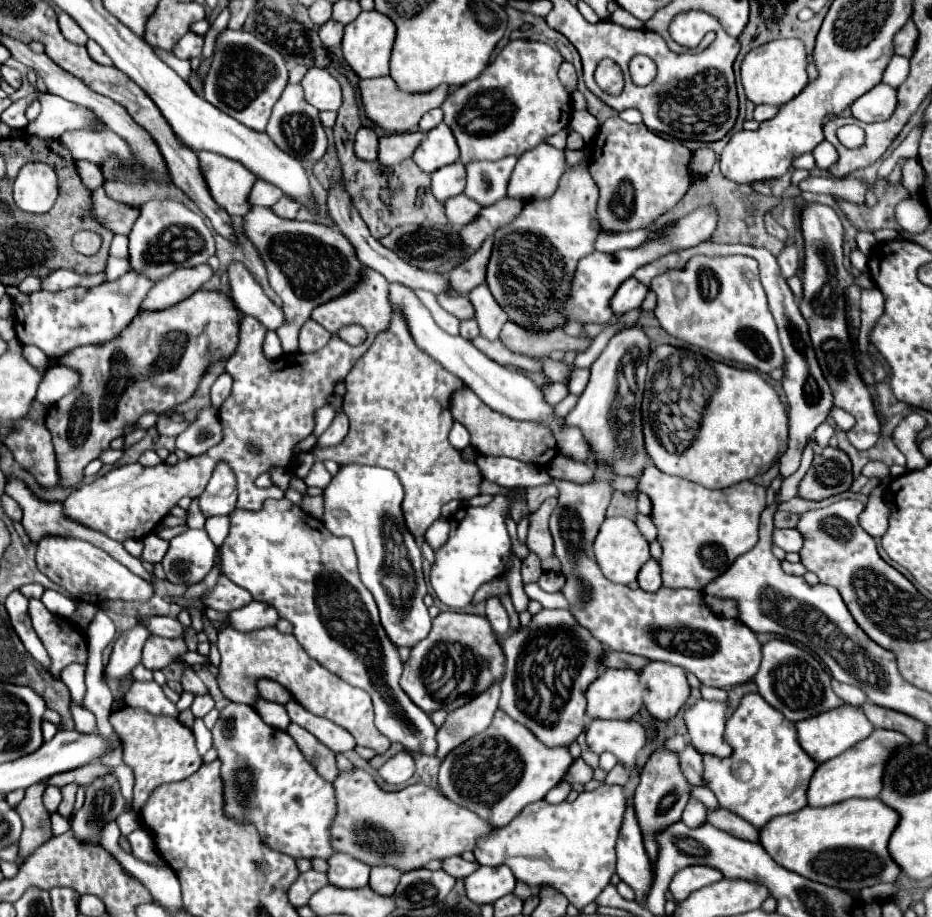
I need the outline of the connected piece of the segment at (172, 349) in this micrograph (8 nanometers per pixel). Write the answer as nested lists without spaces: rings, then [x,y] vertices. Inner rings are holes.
[[[197,291],[189,299],[165,309],[161,313],[141,313],[135,317],[121,337],[105,345],[85,345],[69,351],[61,365],[71,365],[81,371],[81,383],[47,413],[47,425],[53,435],[53,447],[57,453],[57,465],[63,485],[77,485],[83,479],[83,469],[89,461],[97,459],[101,451],[109,449],[109,443],[123,435],[123,427],[131,421],[137,421],[145,411],[155,411],[159,415],[169,413],[177,405],[189,401],[201,377],[207,373],[213,361],[227,361],[239,343],[239,311],[233,301],[219,291]]]

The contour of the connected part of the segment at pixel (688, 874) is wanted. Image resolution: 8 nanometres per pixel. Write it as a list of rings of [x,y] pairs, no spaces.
[[[691,865],[691,867],[685,867],[675,873],[675,877],[669,885],[669,891],[673,893],[673,897],[677,901],[685,901],[693,891],[697,891],[705,885],[711,885],[715,881],[721,881],[721,879],[723,879],[723,873],[713,867]]]

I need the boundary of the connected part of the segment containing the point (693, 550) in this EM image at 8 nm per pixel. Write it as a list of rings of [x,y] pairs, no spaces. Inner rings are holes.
[[[649,463],[639,481],[639,491],[647,493],[653,503],[651,519],[659,531],[657,541],[663,547],[659,563],[665,587],[703,591],[741,553],[747,553],[757,543],[759,517],[765,509],[765,489],[761,485],[743,481],[729,489],[705,489],[683,477],[663,473]]]

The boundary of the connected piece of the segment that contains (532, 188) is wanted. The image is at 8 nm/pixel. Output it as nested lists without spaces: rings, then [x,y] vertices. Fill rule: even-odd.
[[[547,143],[525,151],[511,175],[507,195],[529,199],[547,199],[557,191],[559,179],[565,173],[565,151]]]

